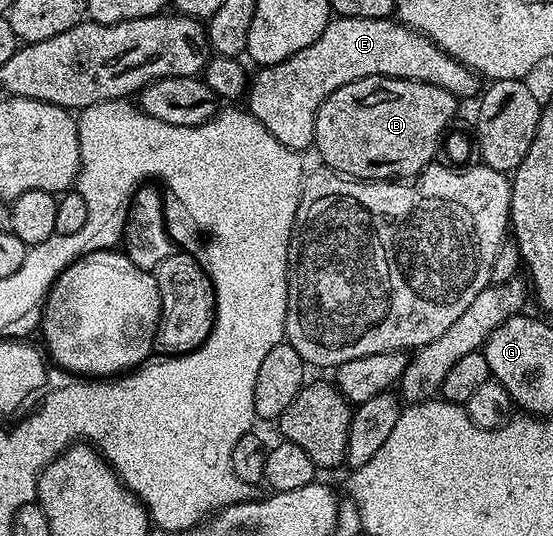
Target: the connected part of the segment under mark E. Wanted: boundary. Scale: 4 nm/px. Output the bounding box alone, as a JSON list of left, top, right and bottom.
[248,18,480,153]

